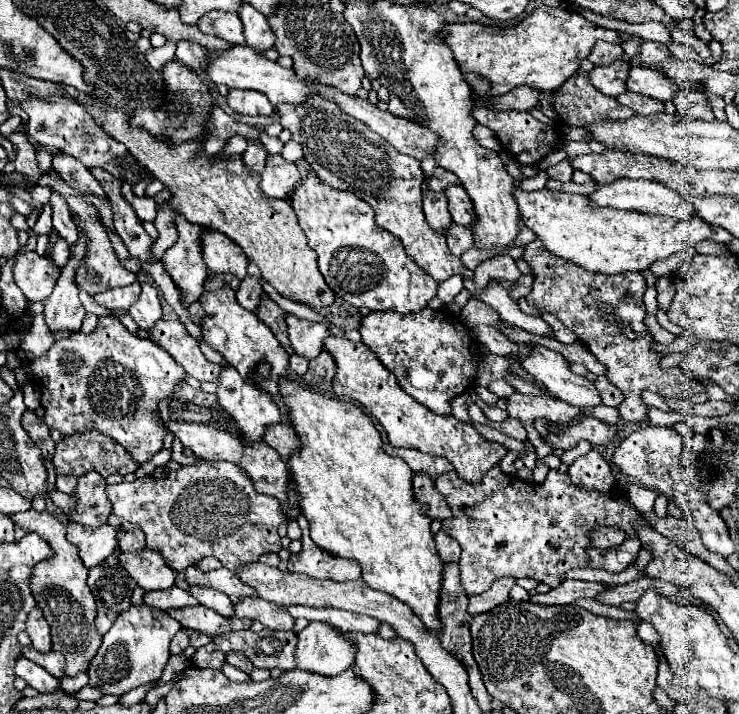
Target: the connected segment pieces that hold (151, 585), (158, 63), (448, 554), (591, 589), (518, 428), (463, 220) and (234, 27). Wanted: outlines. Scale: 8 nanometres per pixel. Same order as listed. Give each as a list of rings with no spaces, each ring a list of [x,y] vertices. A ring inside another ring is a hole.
[[[121,551],[119,563],[145,591],[169,589],[175,585],[175,571],[163,561],[157,551]]]
[[[167,41],[165,45],[149,49],[145,54],[147,63],[151,67],[156,69],[162,68],[162,66],[168,61],[175,58],[176,44],[172,41]]]
[[[443,529],[435,535],[435,541],[437,541],[437,549],[439,549],[439,555],[441,555],[441,559],[445,561],[445,563],[449,563],[449,561],[459,561],[459,555],[461,555],[461,547],[459,547],[459,543],[453,539],[453,537],[449,537]]]
[[[563,581],[561,587],[551,589],[545,595],[533,595],[531,601],[537,605],[569,605],[583,597],[595,597],[607,585],[603,583],[589,583],[589,581]]]
[[[507,417],[505,421],[501,421],[501,423],[489,423],[493,429],[499,429],[501,433],[505,433],[505,435],[509,435],[509,437],[515,437],[515,439],[519,439],[519,441],[525,441],[527,439],[527,431],[525,431],[525,427],[523,427],[523,423],[519,421],[519,419],[515,419],[515,417]]]
[[[449,185],[443,193],[449,199],[449,211],[453,215],[453,221],[457,225],[469,227],[473,223],[473,205],[465,189],[461,185]]]
[[[211,11],[209,15],[203,15],[199,19],[199,29],[203,33],[221,37],[233,45],[241,45],[243,39],[243,25],[237,13],[223,13],[223,11]]]

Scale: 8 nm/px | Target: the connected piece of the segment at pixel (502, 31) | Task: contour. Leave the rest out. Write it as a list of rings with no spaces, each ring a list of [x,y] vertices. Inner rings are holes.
[[[539,5],[539,7],[531,9],[531,15],[527,15],[523,21],[519,21],[515,25],[497,27],[497,25],[481,25],[481,23],[475,23],[475,21],[449,23],[449,25],[441,27],[439,33],[445,39],[445,45],[451,47],[463,75],[473,73],[473,75],[479,75],[483,79],[489,79],[489,83],[491,83],[491,89],[489,89],[491,93],[487,93],[489,97],[509,93],[511,89],[521,87],[521,85],[529,85],[529,87],[539,89],[539,91],[557,89],[565,79],[569,79],[573,73],[577,73],[581,61],[589,55],[595,41],[599,41],[599,39],[611,41],[611,43],[617,41],[615,31],[593,25],[583,15],[579,15],[571,9],[563,9],[563,7],[555,9],[555,7],[549,7],[549,5]]]

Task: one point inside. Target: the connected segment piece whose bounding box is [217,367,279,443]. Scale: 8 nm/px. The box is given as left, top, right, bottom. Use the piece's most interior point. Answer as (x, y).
(253, 411)

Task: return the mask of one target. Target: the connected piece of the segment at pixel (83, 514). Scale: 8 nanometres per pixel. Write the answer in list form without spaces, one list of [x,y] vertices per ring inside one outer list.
[[[91,471],[79,477],[77,495],[75,495],[77,509],[69,519],[91,527],[107,523],[107,517],[111,515],[111,501],[105,489],[107,489],[107,481],[101,473]]]

